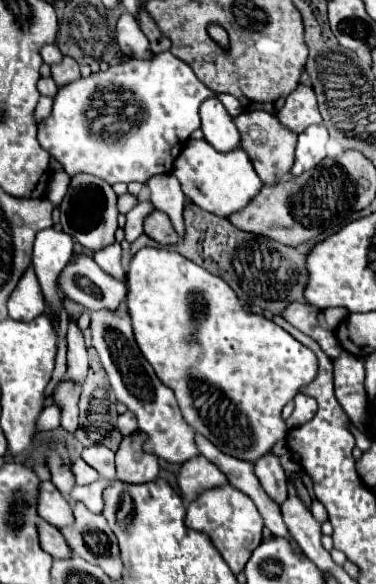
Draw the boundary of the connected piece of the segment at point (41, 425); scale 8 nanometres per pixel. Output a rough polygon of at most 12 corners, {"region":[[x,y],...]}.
{"region":[[51,404],[41,412],[37,428],[53,430],[61,420],[59,406]]}

